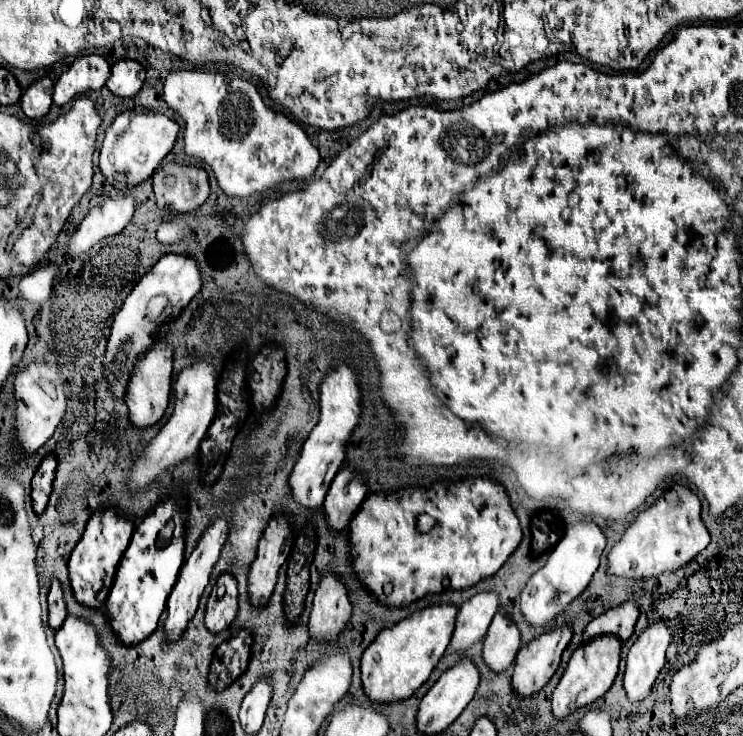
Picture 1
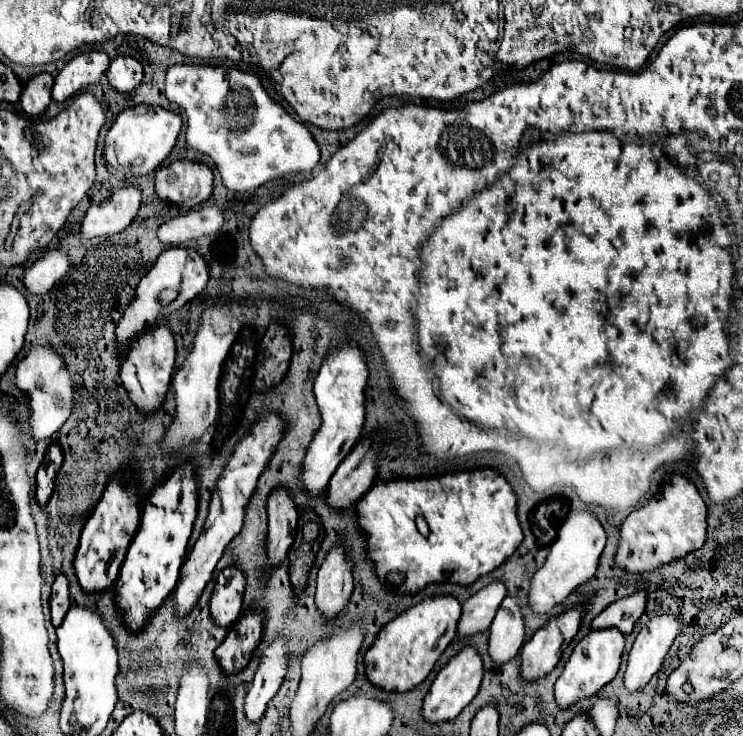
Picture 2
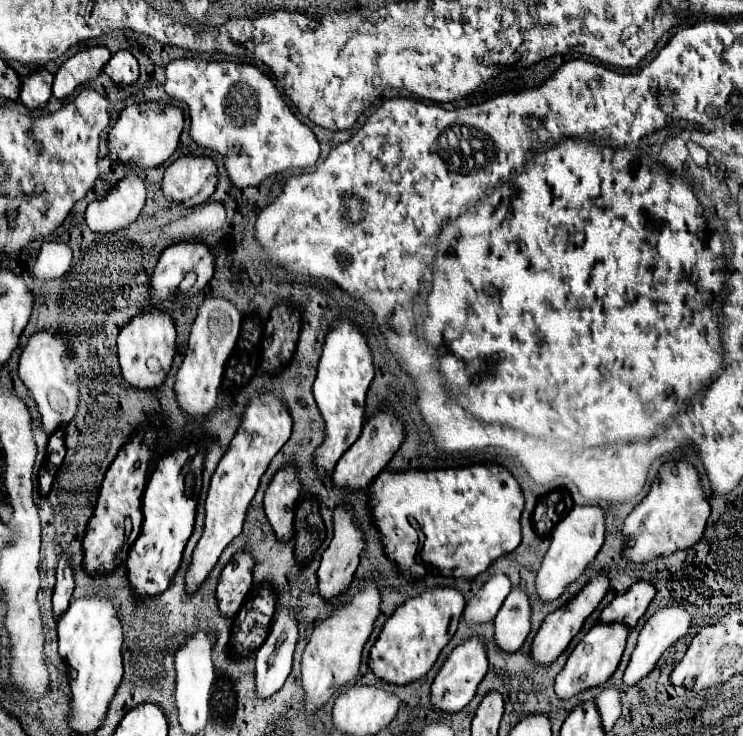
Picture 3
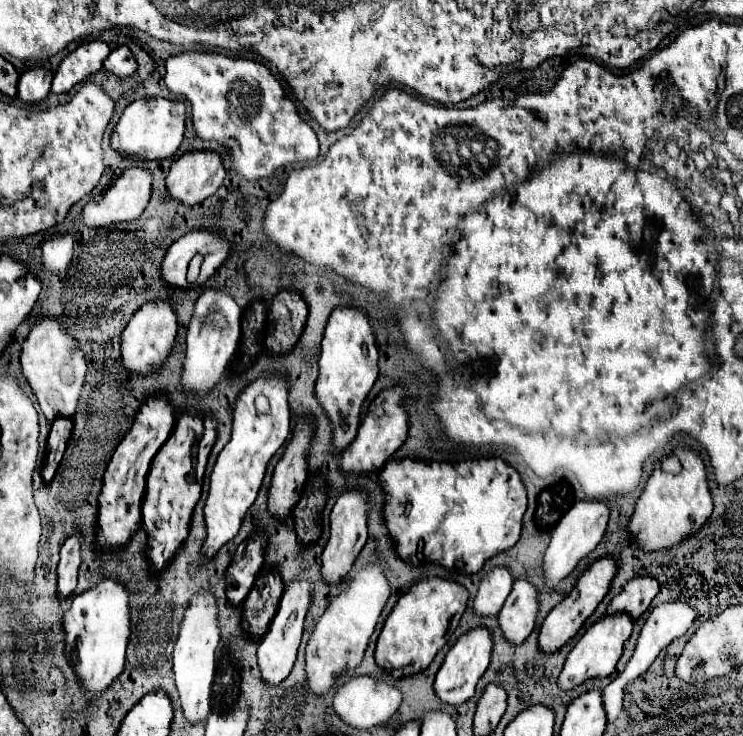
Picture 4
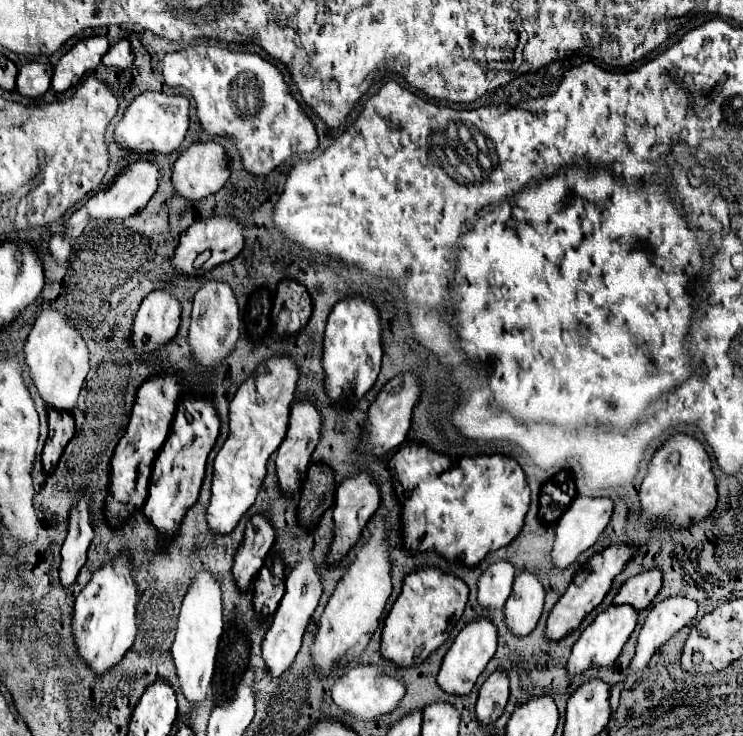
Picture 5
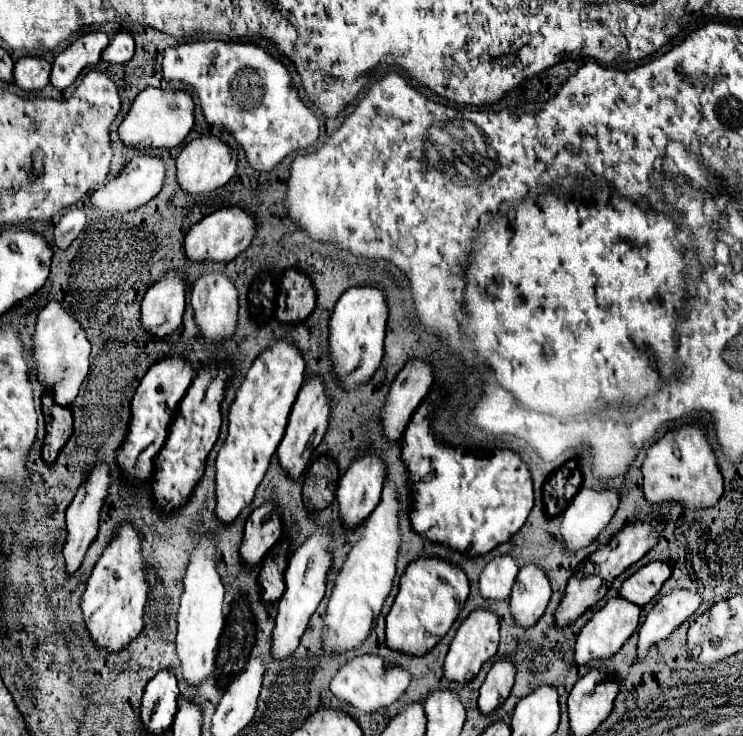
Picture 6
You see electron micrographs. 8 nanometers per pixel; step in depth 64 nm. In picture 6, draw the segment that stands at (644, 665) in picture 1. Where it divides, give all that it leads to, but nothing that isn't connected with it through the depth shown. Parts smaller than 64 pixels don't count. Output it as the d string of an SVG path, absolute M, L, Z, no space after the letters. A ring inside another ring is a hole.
M672 590L662 596L648 612L644 624L640 626L638 656L646 656L648 648L664 638L668 638L682 622L686 622L702 604L702 598L690 590Z

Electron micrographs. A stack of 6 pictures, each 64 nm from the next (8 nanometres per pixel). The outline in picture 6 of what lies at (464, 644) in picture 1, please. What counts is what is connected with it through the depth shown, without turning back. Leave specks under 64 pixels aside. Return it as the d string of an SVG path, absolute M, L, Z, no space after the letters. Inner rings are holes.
M510 554L496 556L480 574L480 594L492 600L508 598L514 578L518 574L518 560Z

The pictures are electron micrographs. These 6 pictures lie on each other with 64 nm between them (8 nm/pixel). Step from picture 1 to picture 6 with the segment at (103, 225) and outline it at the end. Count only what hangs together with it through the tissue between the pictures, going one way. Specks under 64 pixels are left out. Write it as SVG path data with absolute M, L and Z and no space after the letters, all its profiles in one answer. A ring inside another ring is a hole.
M138 154L114 178L110 178L92 194L92 206L104 212L130 212L138 206L144 206L160 192L164 184L164 176L166 176L166 164L160 156Z

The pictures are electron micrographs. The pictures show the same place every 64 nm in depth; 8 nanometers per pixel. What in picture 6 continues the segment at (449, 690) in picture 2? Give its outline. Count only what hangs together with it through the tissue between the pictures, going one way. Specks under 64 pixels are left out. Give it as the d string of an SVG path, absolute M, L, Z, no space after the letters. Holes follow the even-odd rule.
M478 608L474 612L470 612L470 616L460 624L452 644L450 644L450 650L448 650L448 656L446 656L446 662L444 662L444 676L448 680L456 680L456 682L468 682L472 680L482 664L496 654L496 648L498 648L498 634L500 630L500 620L498 616L488 610L488 608Z

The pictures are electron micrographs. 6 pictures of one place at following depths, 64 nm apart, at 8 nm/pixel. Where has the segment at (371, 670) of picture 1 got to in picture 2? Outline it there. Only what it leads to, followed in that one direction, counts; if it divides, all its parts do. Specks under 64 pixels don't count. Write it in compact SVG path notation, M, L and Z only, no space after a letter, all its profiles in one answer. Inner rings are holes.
M454 596L426 598L390 620L364 656L366 676L384 690L408 690L418 686L434 668L444 648L454 640L462 604Z

